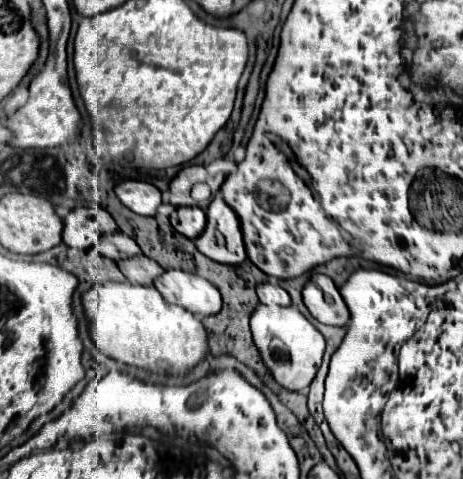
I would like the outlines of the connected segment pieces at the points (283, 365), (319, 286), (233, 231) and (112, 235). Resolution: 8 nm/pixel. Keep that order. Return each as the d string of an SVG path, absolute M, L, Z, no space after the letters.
M258 304L250 316L250 330L254 344L262 352L264 364L270 368L276 382L288 390L306 392L324 354L324 336L298 312L298 308L274 308Z
M312 274L302 290L302 298L310 314L328 326L346 326L348 324L348 308L334 286L334 282L326 274Z
M220 194L214 196L206 216L208 216L208 224L204 232L194 240L198 250L220 264L244 262L246 248L244 248L244 238L240 228L242 222Z
M108 232L106 236L98 238L98 244L94 244L94 248L96 248L100 254L104 254L104 256L108 256L108 258L112 258L112 260L130 258L130 256L140 254L138 244L136 244L130 236L126 236L126 234L122 234L122 232Z

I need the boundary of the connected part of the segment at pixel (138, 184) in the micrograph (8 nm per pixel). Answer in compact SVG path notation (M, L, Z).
M142 180L120 182L114 188L114 192L120 198L120 202L126 204L126 208L130 208L132 212L142 214L142 216L154 216L158 206L162 204L160 190L148 182L142 182Z

